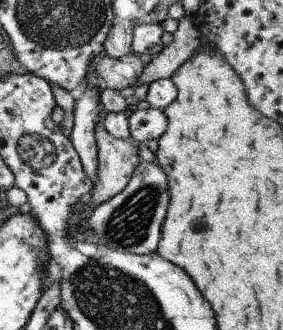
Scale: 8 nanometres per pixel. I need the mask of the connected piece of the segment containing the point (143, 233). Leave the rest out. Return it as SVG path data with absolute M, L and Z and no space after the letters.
M156 161L140 163L124 190L93 209L88 219L88 228L92 231L92 236L87 238L88 242L127 254L156 252L169 201L164 170Z

